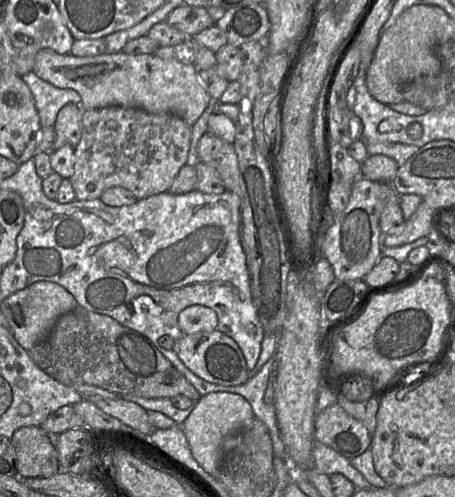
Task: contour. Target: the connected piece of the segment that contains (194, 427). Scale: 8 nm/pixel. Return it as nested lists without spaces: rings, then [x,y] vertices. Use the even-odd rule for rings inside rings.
[[[211,392],[193,403],[193,409],[181,425],[188,441],[193,458],[210,475],[218,479],[222,462],[222,441],[225,437],[237,434],[254,419],[254,413],[247,400],[239,394]]]

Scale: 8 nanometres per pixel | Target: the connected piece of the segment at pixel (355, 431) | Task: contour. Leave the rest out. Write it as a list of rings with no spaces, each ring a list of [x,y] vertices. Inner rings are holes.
[[[337,402],[317,412],[314,438],[349,460],[362,454],[371,443],[365,425],[350,416]]]

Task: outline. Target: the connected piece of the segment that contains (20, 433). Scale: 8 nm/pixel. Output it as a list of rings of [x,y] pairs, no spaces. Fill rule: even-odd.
[[[39,426],[21,427],[14,432],[11,442],[19,478],[48,478],[62,472],[54,436]]]

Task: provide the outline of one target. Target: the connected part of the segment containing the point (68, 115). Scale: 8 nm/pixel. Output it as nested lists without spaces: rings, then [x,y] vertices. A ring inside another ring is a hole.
[[[66,104],[58,112],[53,126],[55,139],[52,151],[63,145],[76,147],[82,136],[82,113],[83,108],[80,104]]]

